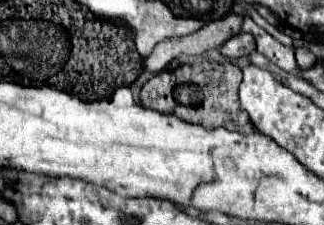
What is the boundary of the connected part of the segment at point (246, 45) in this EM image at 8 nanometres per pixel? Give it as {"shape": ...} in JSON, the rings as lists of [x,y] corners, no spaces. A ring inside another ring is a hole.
{"shape":[[[237,34],[233,38],[229,38],[221,48],[219,52],[227,58],[241,58],[241,56],[249,56],[251,52],[255,52],[255,38],[251,34]]]}

